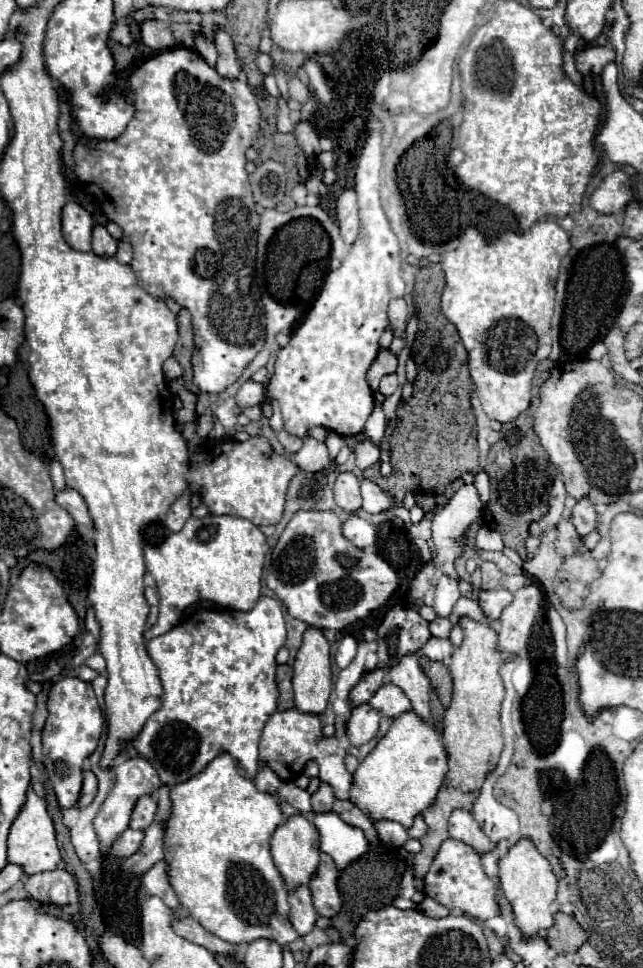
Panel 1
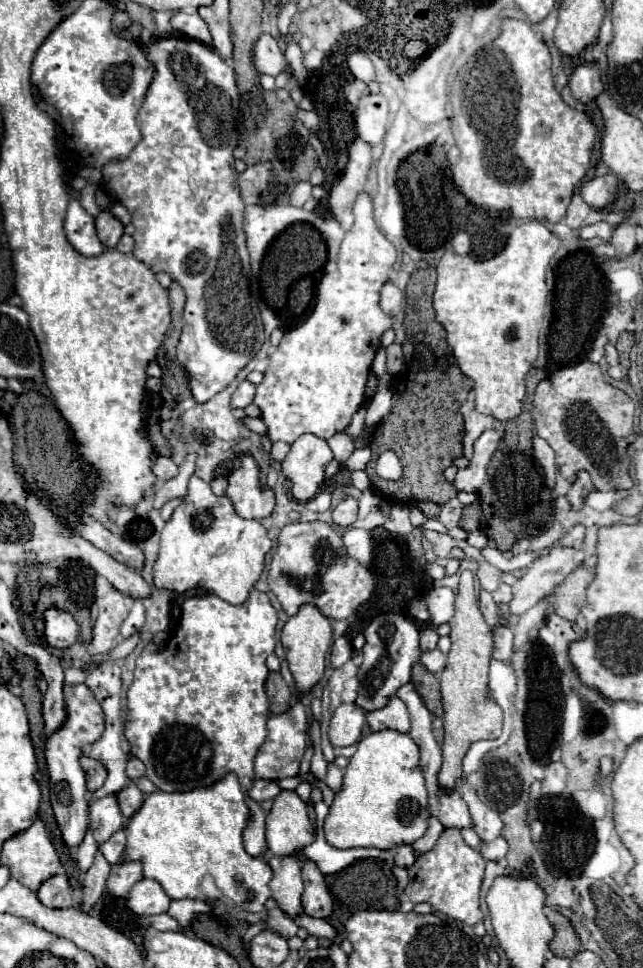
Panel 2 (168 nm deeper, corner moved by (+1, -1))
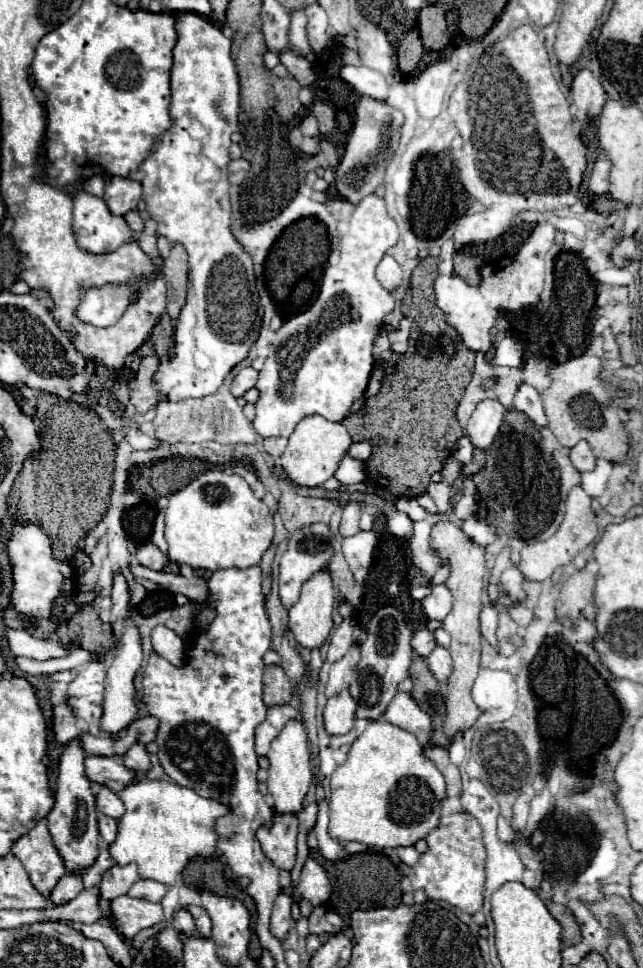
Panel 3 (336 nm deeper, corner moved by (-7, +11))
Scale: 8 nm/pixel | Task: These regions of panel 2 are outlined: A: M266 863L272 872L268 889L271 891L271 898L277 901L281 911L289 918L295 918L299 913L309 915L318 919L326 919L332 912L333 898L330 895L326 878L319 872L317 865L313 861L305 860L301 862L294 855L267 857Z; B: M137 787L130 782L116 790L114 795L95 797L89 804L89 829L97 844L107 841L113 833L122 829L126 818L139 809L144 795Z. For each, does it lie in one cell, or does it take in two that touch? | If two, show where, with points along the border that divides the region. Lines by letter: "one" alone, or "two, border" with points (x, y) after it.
A: two, border (301, 862), (302, 893), (300, 895), (300, 905), (304, 911)
B: two, border (112, 795), (115, 797), (119, 812), (125, 818)

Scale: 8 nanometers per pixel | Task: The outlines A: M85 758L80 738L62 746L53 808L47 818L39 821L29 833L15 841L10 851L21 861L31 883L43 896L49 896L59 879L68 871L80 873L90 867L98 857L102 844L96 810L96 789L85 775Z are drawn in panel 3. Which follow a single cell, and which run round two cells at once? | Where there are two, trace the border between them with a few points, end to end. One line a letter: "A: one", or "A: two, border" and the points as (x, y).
A: two, border (47, 818), (46, 823), (54, 846), (68, 870)

